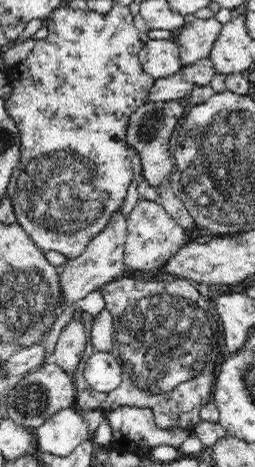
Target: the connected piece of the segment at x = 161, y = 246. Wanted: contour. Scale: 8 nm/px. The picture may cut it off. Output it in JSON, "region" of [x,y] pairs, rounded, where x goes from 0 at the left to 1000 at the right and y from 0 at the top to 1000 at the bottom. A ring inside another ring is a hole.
{"region":[[[549,422],[533,439],[494,471],[486,563],[494,574],[514,578],[604,582],[624,578],[725,522],[725,490],[694,480],[616,430]]]}

